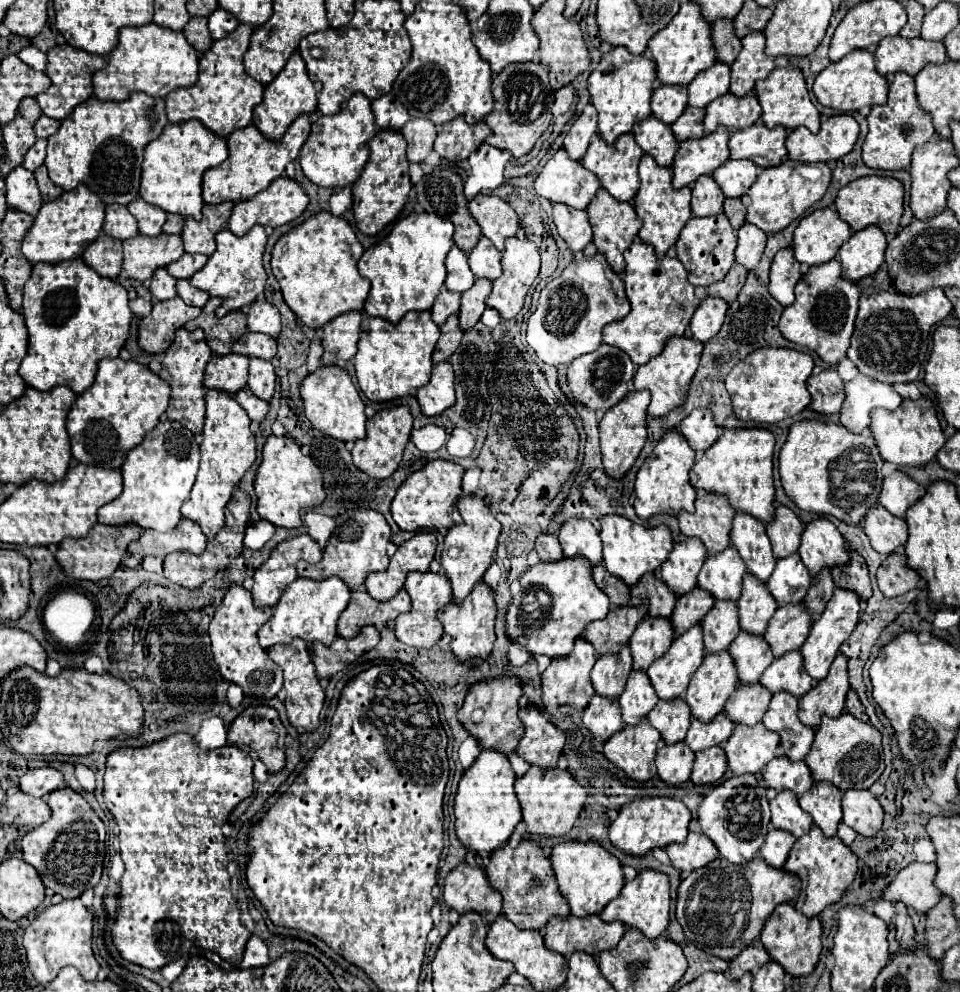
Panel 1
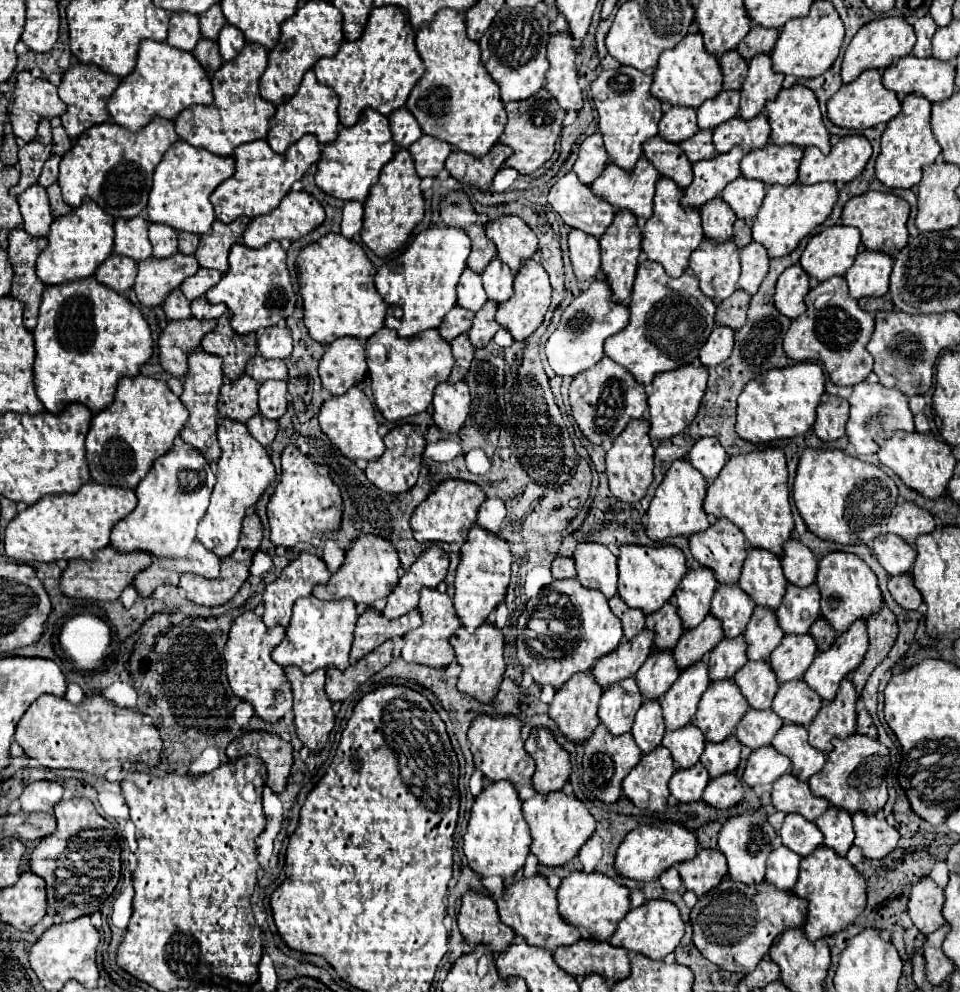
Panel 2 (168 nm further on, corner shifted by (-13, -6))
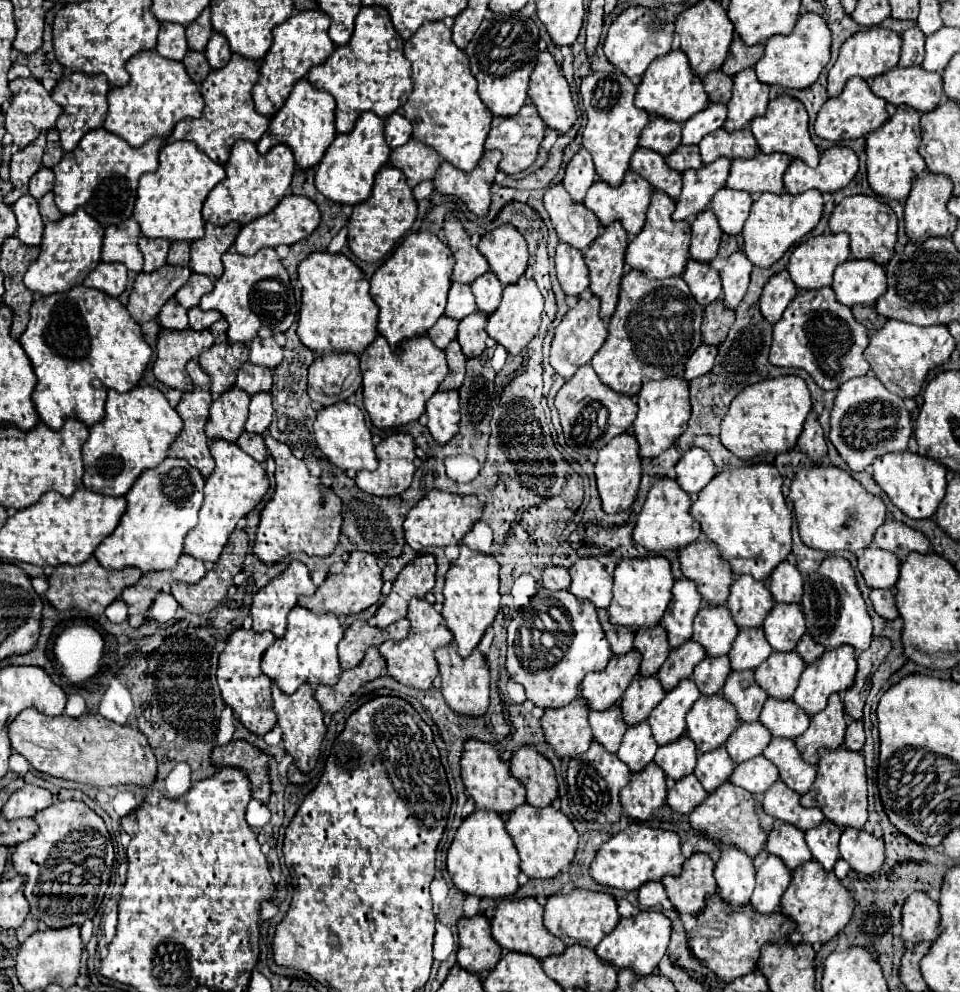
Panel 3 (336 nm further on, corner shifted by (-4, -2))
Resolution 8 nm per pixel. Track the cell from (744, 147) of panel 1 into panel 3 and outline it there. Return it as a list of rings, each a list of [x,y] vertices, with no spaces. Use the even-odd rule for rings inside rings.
[[[759,151],[753,159],[735,159],[727,185],[749,193],[783,193],[783,173],[789,167],[789,155]]]

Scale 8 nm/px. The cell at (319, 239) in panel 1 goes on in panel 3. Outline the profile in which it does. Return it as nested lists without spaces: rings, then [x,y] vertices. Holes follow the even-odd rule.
[[[313,251],[299,263],[299,283],[303,285],[301,311],[297,323],[299,339],[315,353],[351,351],[361,353],[377,337],[379,307],[369,295],[369,281],[363,271],[343,253]]]

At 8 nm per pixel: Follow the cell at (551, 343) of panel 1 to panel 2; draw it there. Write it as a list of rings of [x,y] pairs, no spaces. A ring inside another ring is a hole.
[[[592,281],[590,289],[578,295],[562,313],[558,329],[546,341],[546,357],[560,377],[576,377],[604,357],[604,341],[628,325],[628,307],[612,301],[606,281]]]

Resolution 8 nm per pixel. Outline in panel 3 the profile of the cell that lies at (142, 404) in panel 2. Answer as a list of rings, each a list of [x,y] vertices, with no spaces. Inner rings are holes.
[[[137,385],[125,393],[111,389],[105,417],[89,427],[89,439],[83,445],[83,485],[95,493],[125,495],[141,471],[157,467],[167,457],[167,449],[181,427],[183,421],[157,387]]]

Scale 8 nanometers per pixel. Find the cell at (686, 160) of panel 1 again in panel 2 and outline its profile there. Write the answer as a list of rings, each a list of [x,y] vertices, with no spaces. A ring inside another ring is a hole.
[[[734,147],[728,153],[716,155],[710,161],[698,161],[692,165],[694,169],[694,181],[684,191],[682,207],[694,207],[700,209],[714,197],[722,193],[722,189],[740,177],[740,159],[744,157],[744,151],[740,147]]]

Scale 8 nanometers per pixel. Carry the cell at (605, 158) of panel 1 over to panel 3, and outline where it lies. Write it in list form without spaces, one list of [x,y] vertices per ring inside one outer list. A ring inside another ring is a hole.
[[[629,169],[625,173],[625,179],[621,185],[613,187],[605,181],[595,181],[589,191],[587,191],[587,197],[585,197],[585,205],[599,217],[601,225],[609,225],[613,223],[615,219],[619,219],[625,227],[625,231],[629,235],[637,235],[645,223],[645,211],[649,207],[649,199],[651,199],[651,193],[653,193],[653,187],[649,185],[647,179],[643,179],[641,175],[637,175],[633,169]]]

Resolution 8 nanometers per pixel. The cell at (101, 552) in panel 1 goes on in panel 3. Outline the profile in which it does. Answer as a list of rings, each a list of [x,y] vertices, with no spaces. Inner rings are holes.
[[[91,557],[81,565],[57,565],[49,577],[49,589],[45,597],[59,611],[77,607],[77,609],[87,611],[89,615],[101,615],[105,607],[111,605],[125,587],[129,587],[131,583],[137,583],[139,577],[141,577],[141,571],[137,571],[137,567],[109,571],[95,557]]]

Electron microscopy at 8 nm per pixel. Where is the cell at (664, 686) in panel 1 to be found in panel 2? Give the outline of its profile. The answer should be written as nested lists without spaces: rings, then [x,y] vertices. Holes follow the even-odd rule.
[[[704,661],[680,673],[676,683],[666,691],[666,695],[660,701],[666,731],[682,729],[692,721],[698,709],[698,701],[702,693],[708,689],[708,685],[710,685],[710,677]]]

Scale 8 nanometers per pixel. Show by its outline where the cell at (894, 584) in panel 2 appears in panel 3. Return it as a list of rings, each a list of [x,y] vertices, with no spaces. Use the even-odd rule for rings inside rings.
[[[873,589],[869,599],[873,603],[873,609],[881,617],[885,617],[885,619],[897,619],[899,617],[897,603],[895,603],[895,591],[893,589]]]

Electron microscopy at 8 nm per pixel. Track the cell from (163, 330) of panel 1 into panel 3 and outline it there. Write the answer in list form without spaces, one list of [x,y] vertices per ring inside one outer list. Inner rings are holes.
[[[191,327],[173,331],[161,329],[157,337],[157,361],[153,365],[155,377],[167,387],[189,391],[189,375],[185,371],[187,361],[199,359],[199,353],[205,347],[211,347],[213,335],[209,329],[193,331]]]

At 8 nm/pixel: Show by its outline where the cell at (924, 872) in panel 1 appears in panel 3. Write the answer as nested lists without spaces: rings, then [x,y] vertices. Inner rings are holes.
[[[915,891],[907,897],[903,905],[903,943],[905,947],[913,947],[919,941],[935,941],[939,935],[939,909],[937,903],[925,893]]]

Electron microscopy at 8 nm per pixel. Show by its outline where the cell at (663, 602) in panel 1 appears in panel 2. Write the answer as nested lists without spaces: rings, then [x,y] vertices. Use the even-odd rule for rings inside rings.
[[[666,603],[660,611],[652,613],[654,619],[654,649],[672,651],[684,633],[682,621],[672,603]]]

